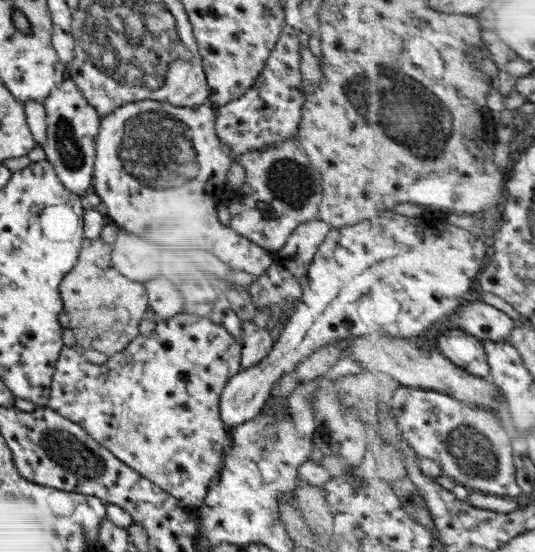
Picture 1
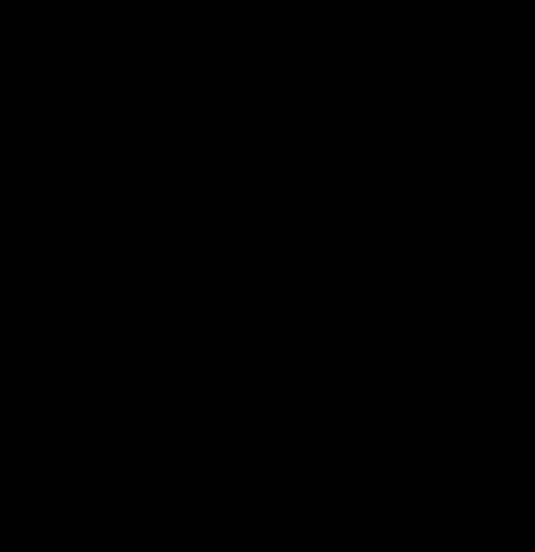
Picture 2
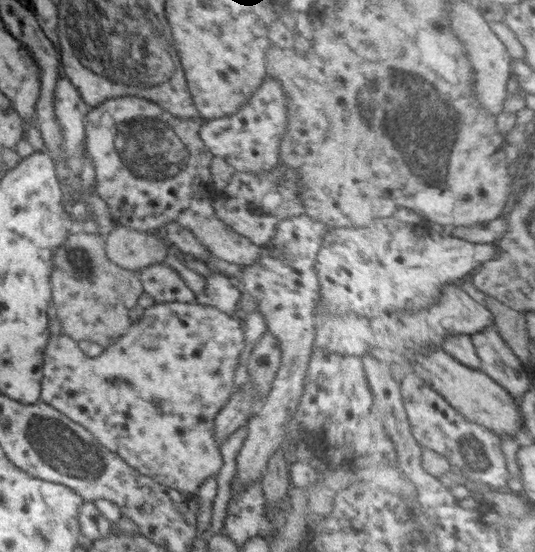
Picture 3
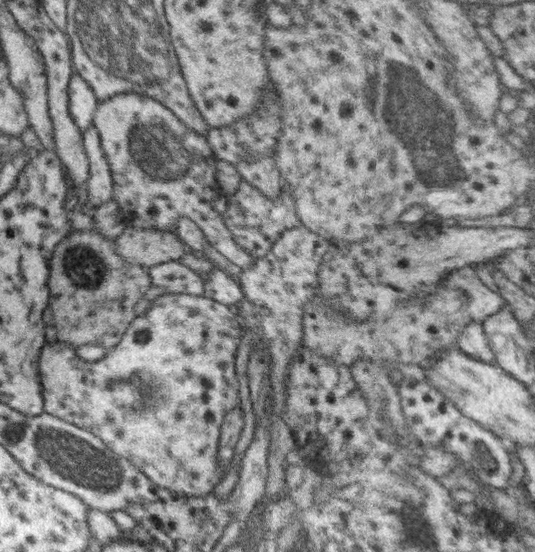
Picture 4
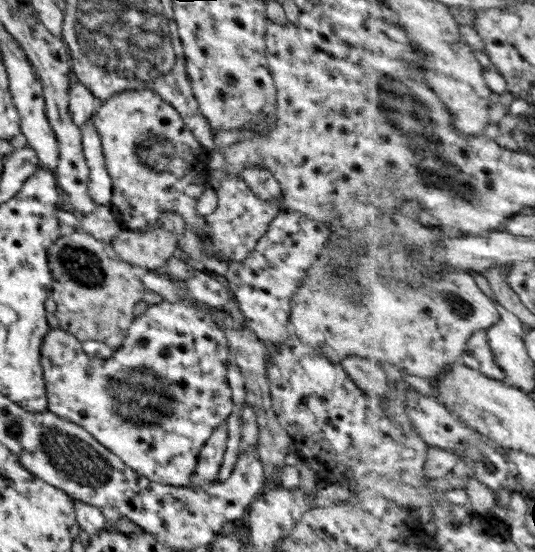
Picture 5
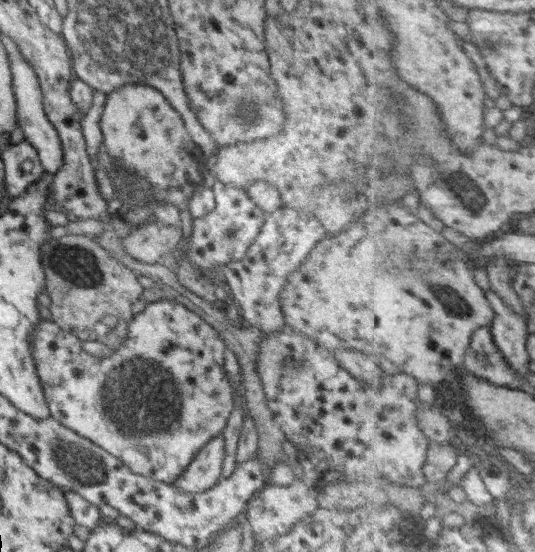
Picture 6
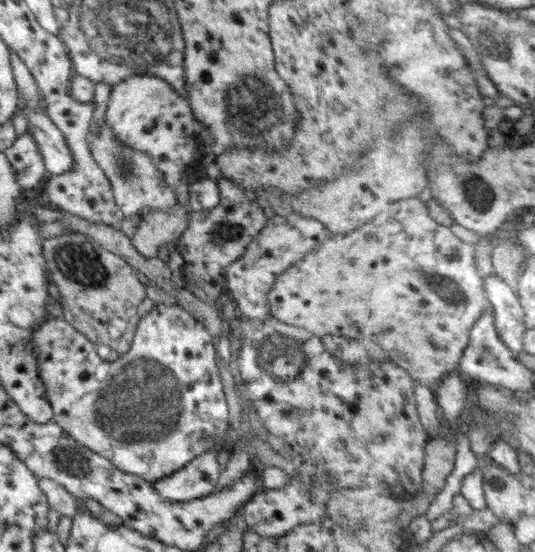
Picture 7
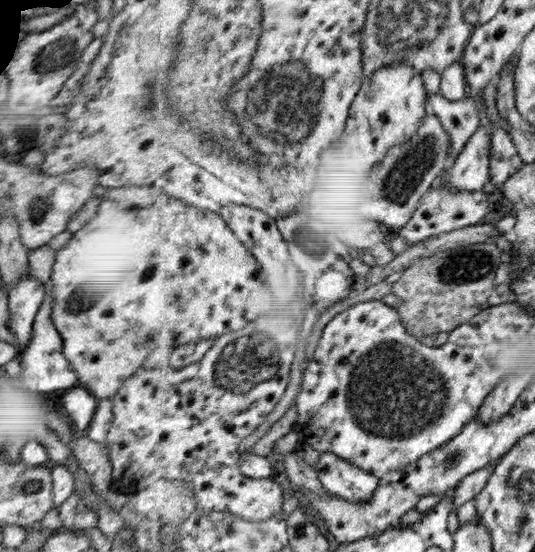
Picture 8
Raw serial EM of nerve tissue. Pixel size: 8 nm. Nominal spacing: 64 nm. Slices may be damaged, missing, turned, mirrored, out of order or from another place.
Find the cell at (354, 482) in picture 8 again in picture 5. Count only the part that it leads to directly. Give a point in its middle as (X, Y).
(210, 460)

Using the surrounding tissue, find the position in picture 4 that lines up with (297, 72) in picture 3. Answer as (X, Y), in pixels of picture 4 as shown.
(299, 60)

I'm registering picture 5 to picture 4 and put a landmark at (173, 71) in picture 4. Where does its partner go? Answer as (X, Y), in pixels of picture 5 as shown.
(181, 66)

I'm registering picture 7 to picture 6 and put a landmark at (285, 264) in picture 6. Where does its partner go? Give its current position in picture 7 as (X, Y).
(288, 264)

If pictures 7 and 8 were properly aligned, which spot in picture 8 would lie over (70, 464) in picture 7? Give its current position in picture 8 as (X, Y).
(453, 461)

